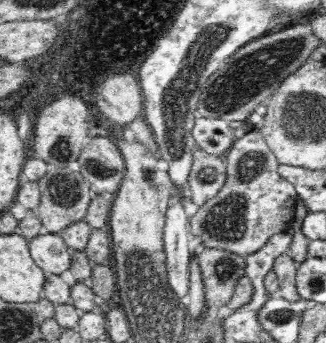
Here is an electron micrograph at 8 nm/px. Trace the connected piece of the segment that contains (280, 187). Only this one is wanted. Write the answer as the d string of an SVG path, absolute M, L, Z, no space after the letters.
M258 128L236 139L223 158L227 169L225 184L217 196L207 199L191 213L190 234L192 240L201 241L203 248L224 248L229 252L247 256L263 248L272 236L292 228L294 206L297 204L296 188L280 175L280 162L270 151L268 144L265 144Z

